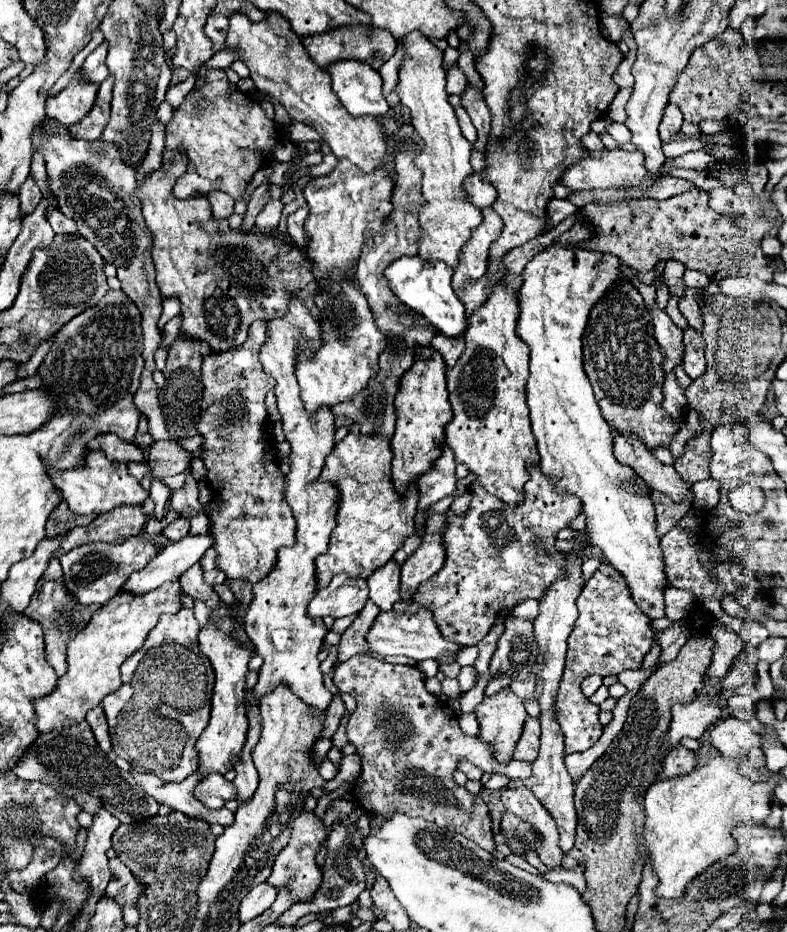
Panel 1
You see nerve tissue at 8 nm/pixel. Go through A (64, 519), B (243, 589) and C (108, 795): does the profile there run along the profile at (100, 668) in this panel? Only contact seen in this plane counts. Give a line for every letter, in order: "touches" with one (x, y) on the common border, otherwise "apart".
A: apart
B: apart
C: touches (63, 725)

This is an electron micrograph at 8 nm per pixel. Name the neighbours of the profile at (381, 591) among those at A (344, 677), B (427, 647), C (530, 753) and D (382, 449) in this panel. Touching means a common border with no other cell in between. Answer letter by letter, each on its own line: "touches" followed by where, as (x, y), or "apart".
A: apart
B: touches (392, 608)
C: apart
D: touches (378, 568)

